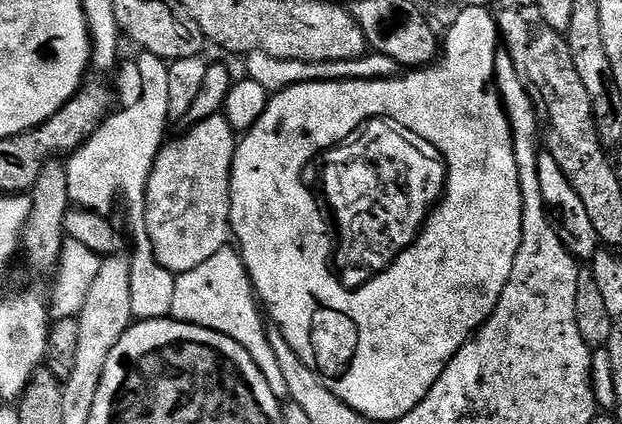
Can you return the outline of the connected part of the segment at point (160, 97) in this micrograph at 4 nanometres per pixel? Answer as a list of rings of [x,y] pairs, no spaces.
[[[144,51],[138,52],[135,60],[143,78],[143,97],[131,107],[110,112],[85,144],[73,150],[65,171],[69,200],[74,206],[102,215],[109,215],[120,197],[125,204],[129,229],[135,240],[141,240],[134,245],[129,257],[131,309],[136,320],[164,320],[171,315],[172,320],[186,321],[219,335],[227,335],[227,339],[235,339],[235,343],[239,343],[239,347],[243,347],[243,351],[255,359],[255,367],[263,371],[263,379],[267,379],[267,387],[271,387],[273,394],[279,399],[288,398],[287,382],[275,359],[267,323],[265,325],[261,319],[263,315],[259,310],[259,301],[240,252],[233,247],[220,249],[211,255],[211,259],[207,259],[207,263],[199,263],[195,271],[176,276],[157,260],[147,256],[145,240],[149,237],[145,223],[145,192],[157,153],[167,141],[165,128],[171,124],[167,107],[169,65],[163,58]]]

